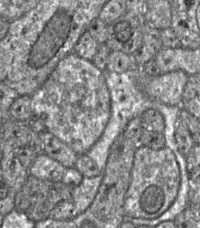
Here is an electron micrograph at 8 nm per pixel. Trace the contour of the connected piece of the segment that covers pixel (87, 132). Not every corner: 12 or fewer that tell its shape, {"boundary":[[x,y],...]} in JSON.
{"boundary":[[74,52],[31,95],[78,155],[111,115],[104,73]]}

